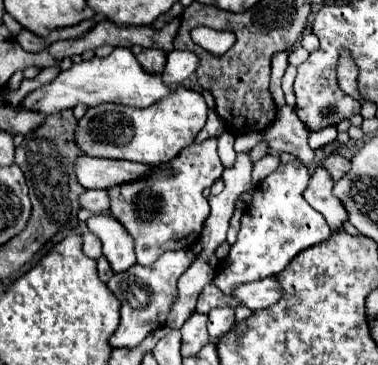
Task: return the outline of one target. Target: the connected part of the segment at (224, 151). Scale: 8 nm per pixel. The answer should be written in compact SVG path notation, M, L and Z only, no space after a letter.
M225 132L217 140L219 140L219 156L221 156L221 162L225 166L231 166L231 162L235 160L235 150L233 150L235 136L231 132Z

